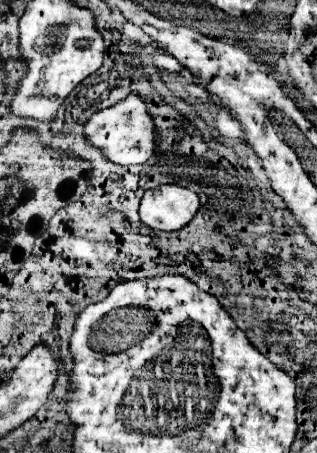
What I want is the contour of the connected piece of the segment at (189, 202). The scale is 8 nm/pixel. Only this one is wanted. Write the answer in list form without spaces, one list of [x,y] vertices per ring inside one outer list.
[[[164,184],[144,192],[140,220],[154,230],[184,228],[198,212],[198,194],[178,184]]]

